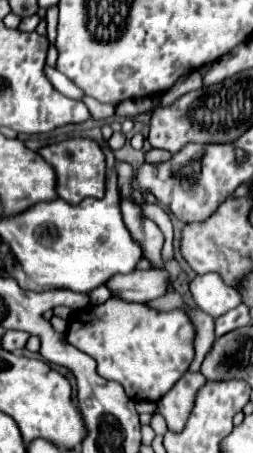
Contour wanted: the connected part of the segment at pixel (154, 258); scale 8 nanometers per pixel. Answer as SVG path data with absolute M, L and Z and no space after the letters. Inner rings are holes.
M124 200L122 202L122 214L124 214L124 224L126 228L130 230L130 234L134 236L136 242L140 242L142 246L142 258L150 260L150 266L152 268L164 268L164 260L160 256L160 250L162 250L162 232L158 230L158 226L144 218L142 210L134 204L134 202L128 202Z

